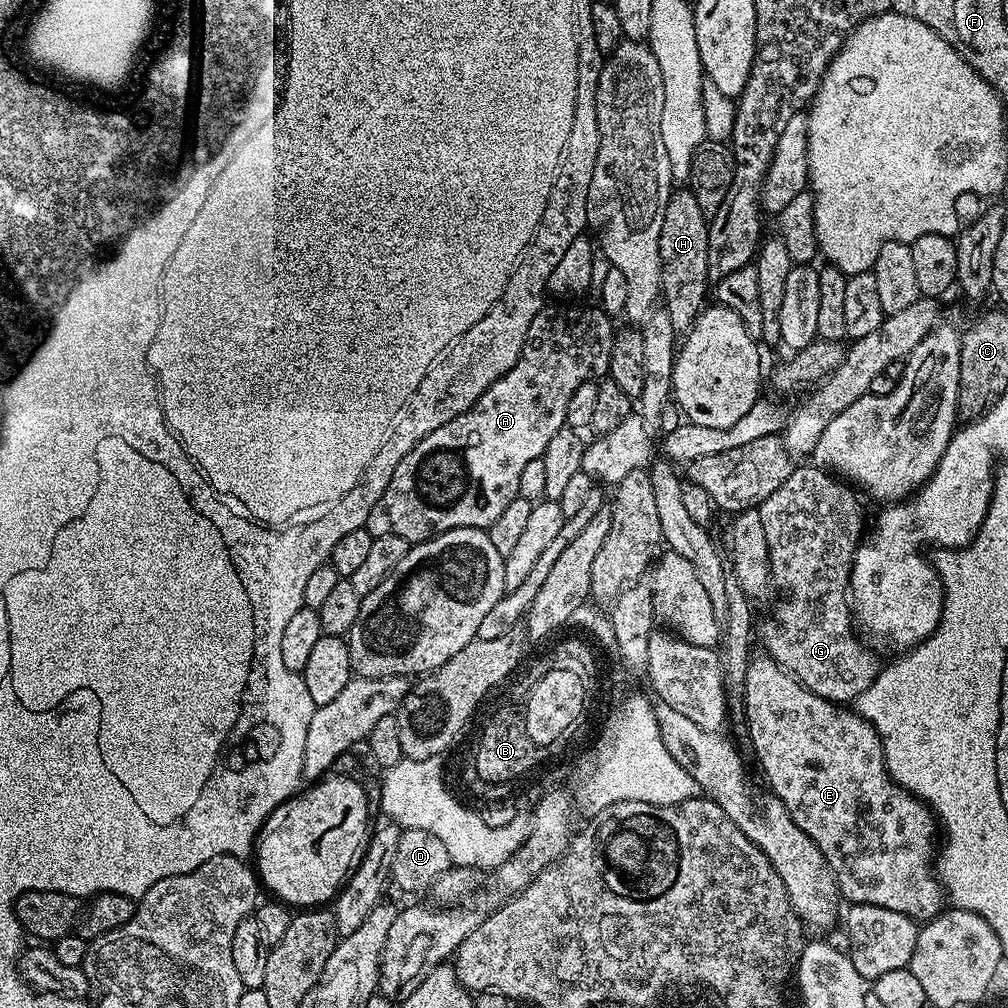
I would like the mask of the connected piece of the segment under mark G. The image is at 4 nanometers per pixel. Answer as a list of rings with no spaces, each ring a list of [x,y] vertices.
[[[793,467],[790,478],[786,478],[786,482],[758,506],[760,521],[766,526],[772,583],[775,591],[784,595],[776,608],[776,620],[766,621],[761,628],[759,625],[758,636],[764,639],[763,651],[785,672],[791,672],[799,684],[809,692],[844,706],[854,702],[862,690],[876,681],[882,667],[875,654],[847,628],[848,620],[850,624],[854,616],[850,607],[852,557],[862,543],[864,508],[855,496],[857,493],[847,483],[823,468],[807,467]]]

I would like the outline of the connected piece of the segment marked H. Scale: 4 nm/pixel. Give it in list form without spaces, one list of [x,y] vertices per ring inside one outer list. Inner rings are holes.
[[[682,186],[673,191],[659,234],[660,288],[663,303],[666,302],[664,310],[670,315],[670,324],[678,336],[687,335],[692,328],[705,305],[706,290],[710,288],[709,262],[706,261],[709,246],[707,221],[690,189]]]

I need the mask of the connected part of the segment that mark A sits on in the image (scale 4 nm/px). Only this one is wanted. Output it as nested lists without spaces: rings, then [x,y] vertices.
[[[564,302],[551,304],[534,314],[534,322],[530,322],[530,330],[526,330],[528,340],[512,369],[494,381],[474,407],[446,422],[446,426],[438,426],[438,430],[426,434],[426,438],[419,440],[410,454],[398,462],[386,490],[382,490],[382,498],[378,498],[374,510],[370,510],[366,525],[369,534],[398,534],[398,538],[406,538],[409,545],[414,545],[455,528],[486,530],[498,514],[510,506],[512,499],[520,495],[518,481],[522,479],[522,469],[529,462],[541,459],[550,438],[565,427],[566,406],[570,406],[574,390],[587,380],[607,377],[610,366],[613,317],[599,306],[567,308]]]

